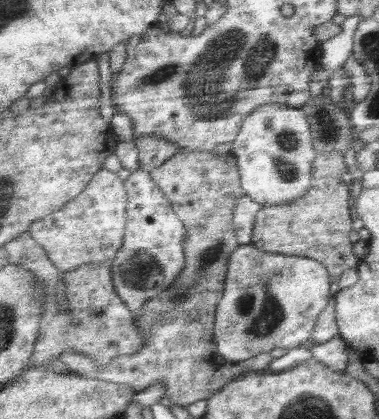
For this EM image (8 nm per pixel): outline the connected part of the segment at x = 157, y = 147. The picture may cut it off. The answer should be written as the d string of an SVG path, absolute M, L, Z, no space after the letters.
M143 135L137 140L137 144L141 155L141 169L146 171L161 167L181 150L177 143L157 135Z

